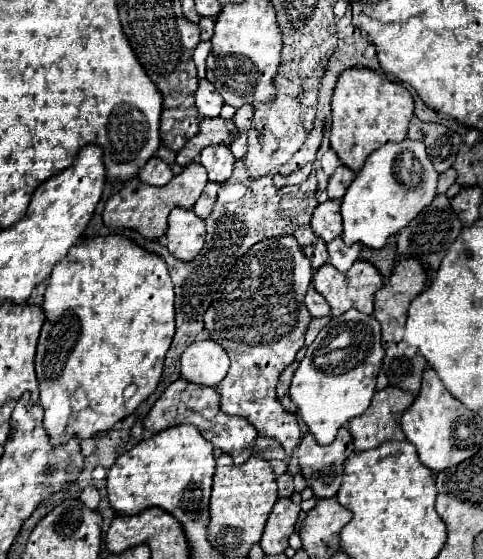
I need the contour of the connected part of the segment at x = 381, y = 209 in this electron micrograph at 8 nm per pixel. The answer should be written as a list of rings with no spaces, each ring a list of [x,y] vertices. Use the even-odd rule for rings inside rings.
[[[403,140],[373,150],[341,200],[345,244],[363,244],[375,250],[383,248],[389,236],[407,228],[411,220],[433,202],[437,196],[435,188],[437,172],[433,170],[421,140]]]

